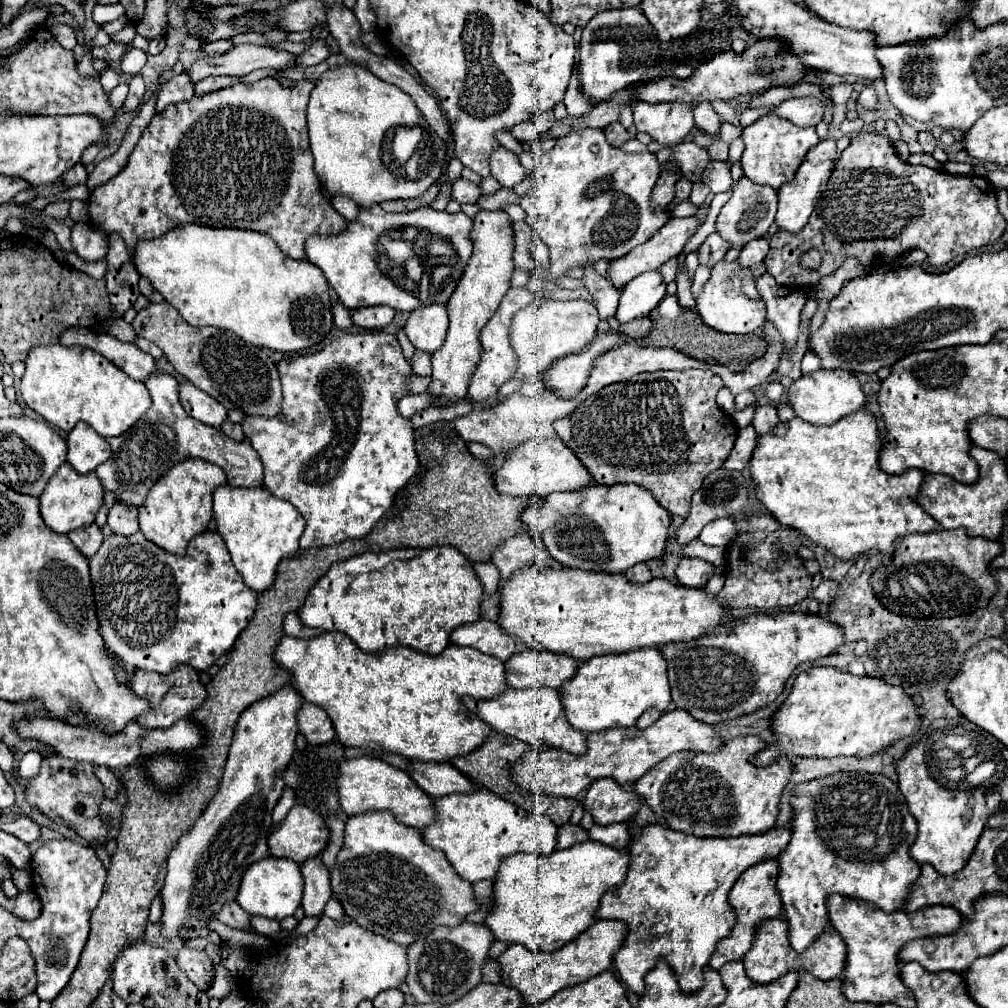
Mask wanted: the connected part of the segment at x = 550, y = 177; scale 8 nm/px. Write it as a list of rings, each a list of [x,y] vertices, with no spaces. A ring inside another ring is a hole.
[[[583,128],[557,138],[555,148],[543,154],[539,166],[529,172],[529,176],[533,178],[533,188],[521,198],[521,206],[527,212],[527,222],[533,226],[535,234],[549,246],[549,274],[559,280],[567,276],[571,268],[593,266],[599,260],[619,260],[635,246],[647,242],[669,218],[669,212],[661,210],[655,214],[649,208],[649,194],[659,178],[659,172],[661,164],[651,152],[621,152],[605,140],[603,130],[599,128]],[[593,144],[599,144],[599,154],[591,152]]]

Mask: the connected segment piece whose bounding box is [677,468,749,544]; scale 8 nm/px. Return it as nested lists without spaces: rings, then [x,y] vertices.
[[[719,468],[719,470],[711,472],[711,476],[707,476],[707,480],[703,480],[703,486],[699,488],[699,492],[695,492],[693,502],[691,502],[691,514],[685,518],[685,524],[677,530],[677,540],[681,544],[687,544],[691,540],[697,540],[697,536],[705,524],[709,524],[717,518],[725,518],[725,516],[731,518],[731,516],[745,514],[747,502],[749,502],[749,484],[739,470]]]

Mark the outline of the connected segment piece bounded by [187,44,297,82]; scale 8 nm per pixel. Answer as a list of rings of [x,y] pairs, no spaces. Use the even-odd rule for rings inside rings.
[[[239,44],[221,56],[197,60],[187,72],[193,82],[199,82],[207,76],[245,76],[261,68],[287,70],[293,64],[297,64],[297,54],[277,50],[271,46]]]

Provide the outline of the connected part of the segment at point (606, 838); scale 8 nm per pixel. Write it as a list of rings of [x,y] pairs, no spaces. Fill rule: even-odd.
[[[623,822],[609,824],[609,826],[597,826],[597,824],[593,824],[589,832],[591,832],[591,840],[603,842],[603,844],[613,846],[613,848],[627,848],[629,842],[631,842],[629,826],[623,824]]]

